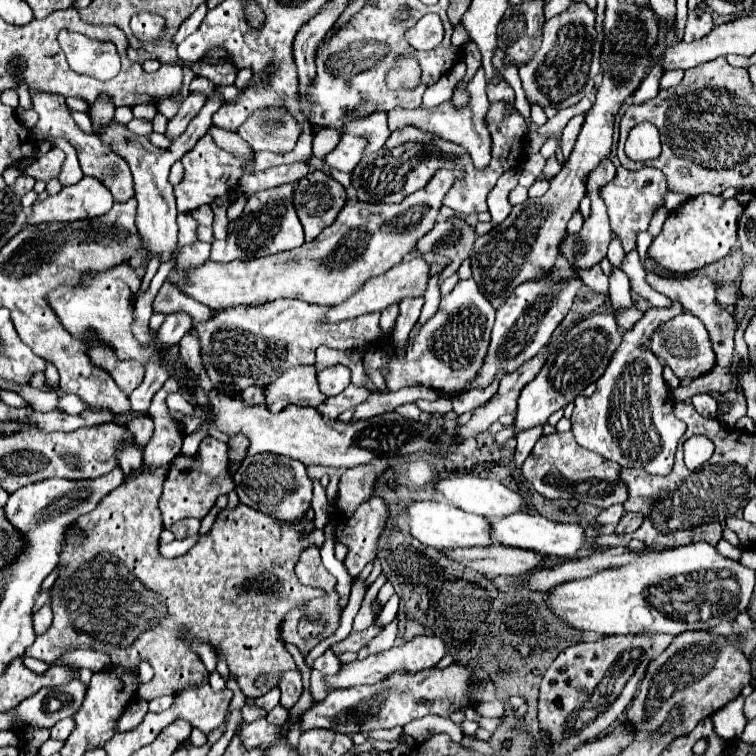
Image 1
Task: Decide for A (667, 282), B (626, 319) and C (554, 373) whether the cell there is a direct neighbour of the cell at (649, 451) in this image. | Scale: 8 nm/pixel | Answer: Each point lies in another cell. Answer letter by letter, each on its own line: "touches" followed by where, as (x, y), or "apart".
A: touches (679, 303)
B: touches (635, 324)
C: touches (611, 357)

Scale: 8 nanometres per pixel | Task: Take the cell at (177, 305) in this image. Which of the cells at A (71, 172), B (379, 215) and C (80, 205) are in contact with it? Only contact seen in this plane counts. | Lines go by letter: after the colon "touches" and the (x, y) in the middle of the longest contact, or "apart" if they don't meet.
A: apart
B: touches (188, 296)
C: apart

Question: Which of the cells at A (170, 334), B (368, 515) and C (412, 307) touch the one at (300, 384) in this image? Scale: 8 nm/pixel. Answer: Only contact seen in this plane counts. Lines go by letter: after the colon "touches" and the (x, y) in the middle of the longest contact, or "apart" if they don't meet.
A: apart
B: apart
C: apart

